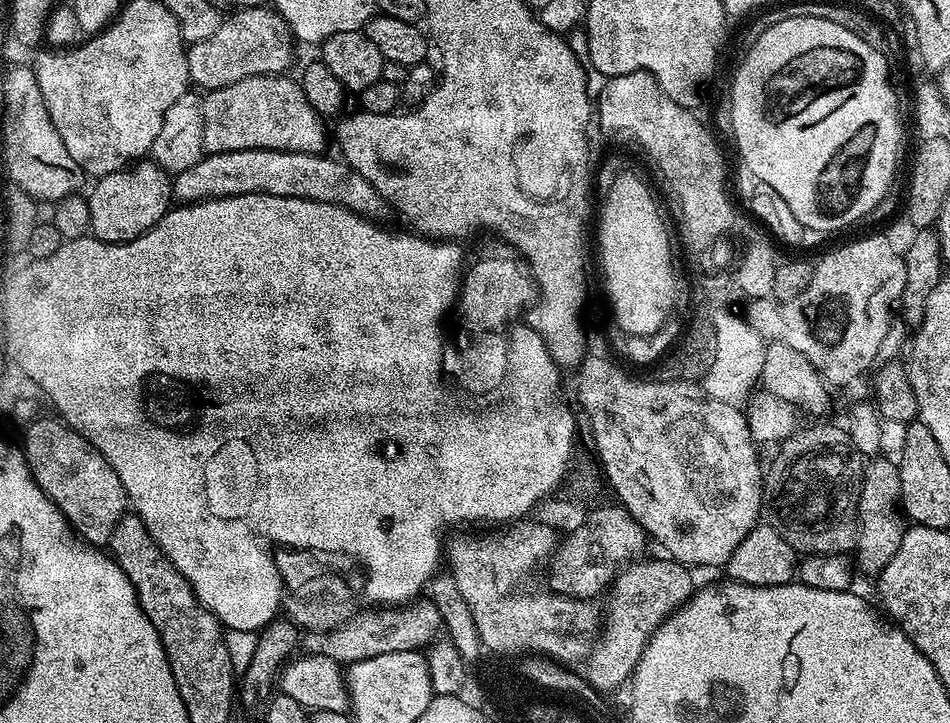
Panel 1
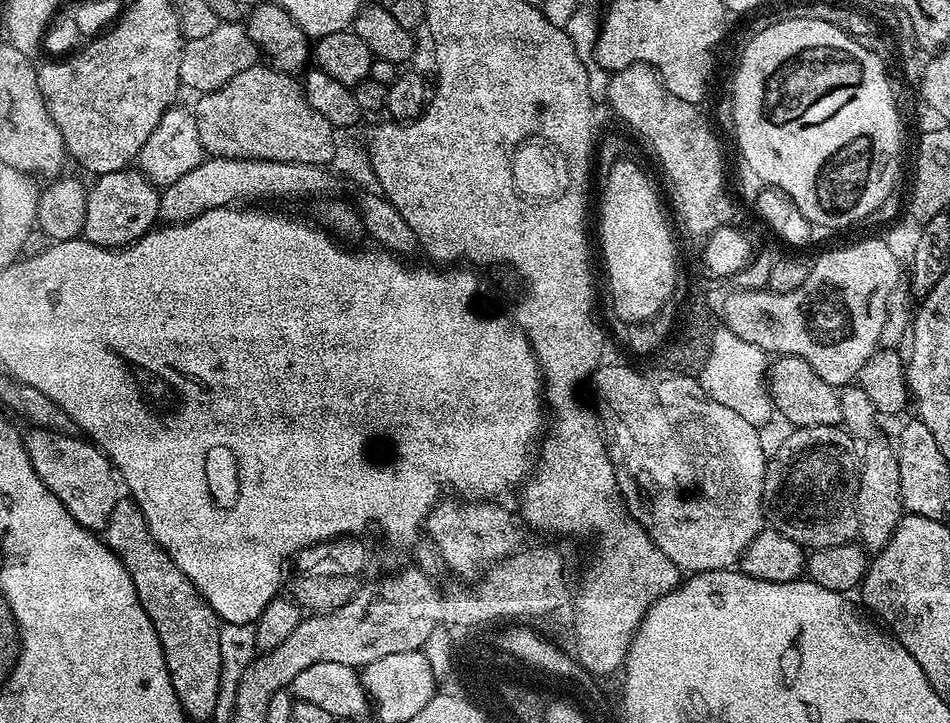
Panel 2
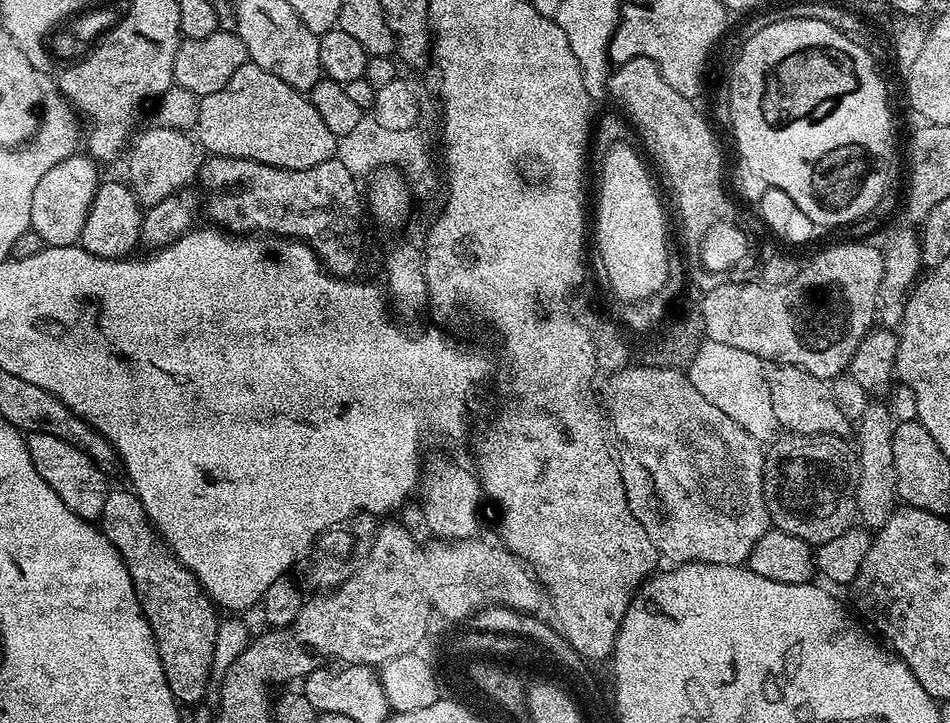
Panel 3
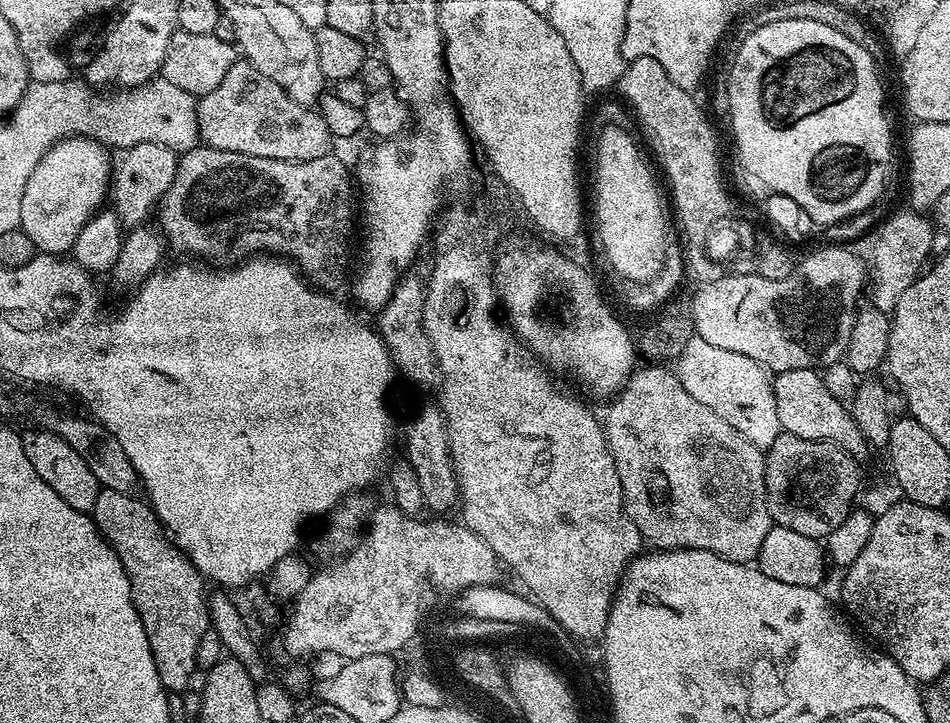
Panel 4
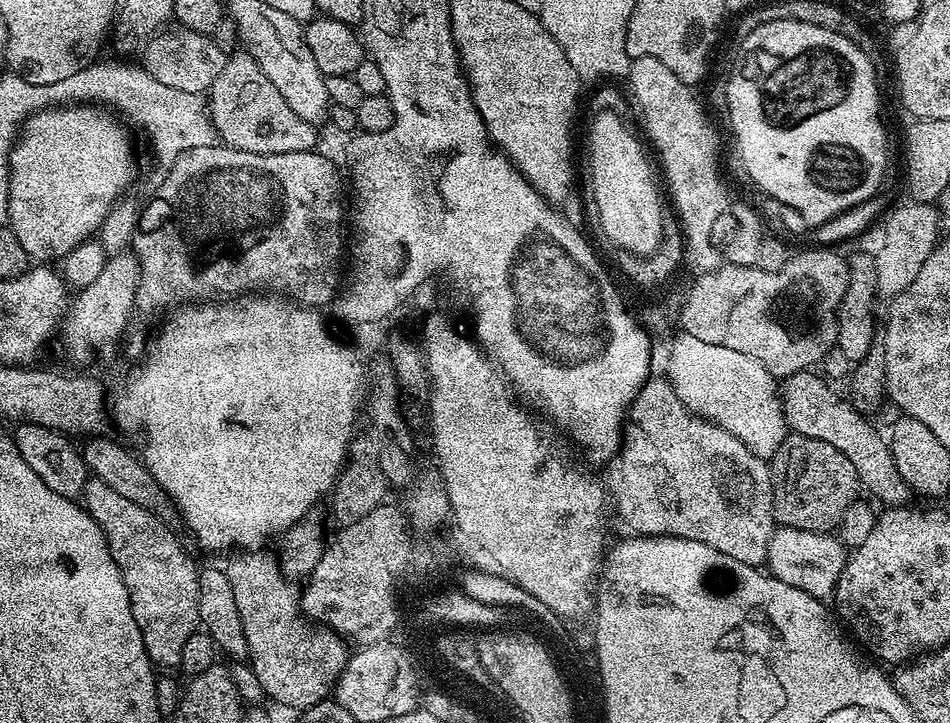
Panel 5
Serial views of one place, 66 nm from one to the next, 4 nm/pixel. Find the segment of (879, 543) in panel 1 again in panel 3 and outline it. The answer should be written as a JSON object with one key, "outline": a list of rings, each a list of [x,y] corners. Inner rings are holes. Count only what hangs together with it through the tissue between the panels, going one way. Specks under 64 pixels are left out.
{"outline":[[[870,402],[854,428],[854,448],[858,453],[856,473],[856,515],[869,530],[878,530],[898,507],[896,475],[894,474],[894,430],[897,421],[884,402]]]}

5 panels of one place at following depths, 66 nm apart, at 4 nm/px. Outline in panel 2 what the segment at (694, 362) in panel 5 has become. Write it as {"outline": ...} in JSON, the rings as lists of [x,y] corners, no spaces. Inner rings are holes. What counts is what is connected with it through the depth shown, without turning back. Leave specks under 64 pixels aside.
{"outline":[[[729,332],[722,335],[716,349],[713,349],[712,359],[704,372],[704,386],[717,400],[731,405],[734,414],[746,418],[746,422],[750,422],[755,428],[763,429],[764,423],[774,416],[772,397],[766,387],[769,367],[769,353]]]}

